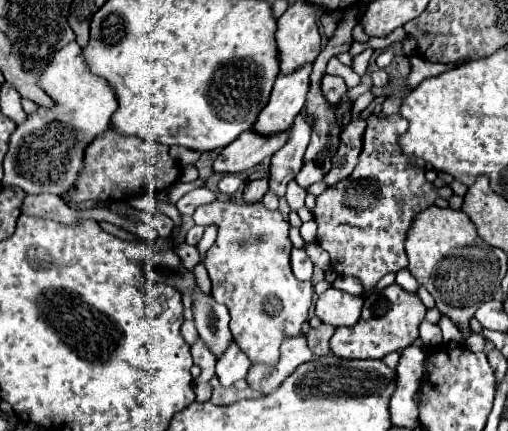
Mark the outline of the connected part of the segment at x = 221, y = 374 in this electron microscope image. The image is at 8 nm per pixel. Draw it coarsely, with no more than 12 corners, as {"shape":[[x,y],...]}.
{"shape":[[235,343],[217,361],[223,387],[247,377],[249,357]]}

